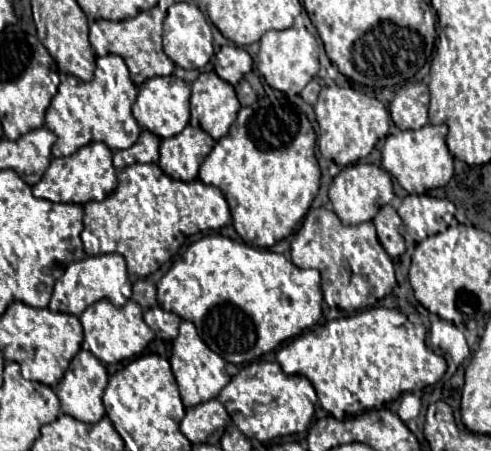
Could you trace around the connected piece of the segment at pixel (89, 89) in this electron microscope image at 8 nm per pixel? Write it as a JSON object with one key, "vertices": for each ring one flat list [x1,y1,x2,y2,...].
{"vertices":[[119,55,99,57,93,81,83,83,77,81,73,75,63,75,59,91,53,97,45,117,45,127,57,135,57,141,51,149,53,157,69,157,91,141,101,141,111,151,129,149,141,133,141,127,131,113,135,97,137,87,133,85,129,69]]}

